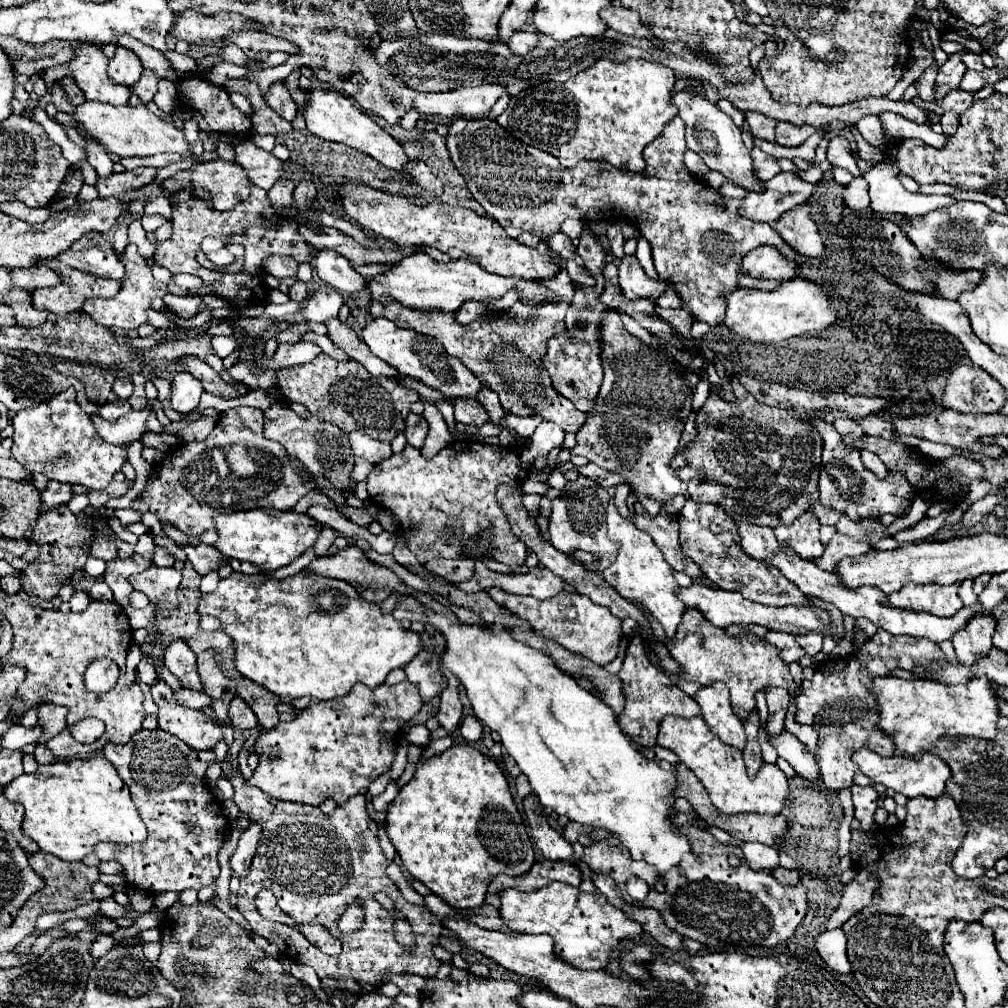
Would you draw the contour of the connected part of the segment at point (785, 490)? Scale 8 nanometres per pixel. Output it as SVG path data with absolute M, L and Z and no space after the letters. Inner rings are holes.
M730 375L730 383L732 383L732 391L734 391L734 395L736 395L736 401L734 401L734 403L728 403L728 401L724 401L716 391L710 391L710 397L708 397L706 403L696 411L696 417L694 417L698 435L694 437L694 441L692 441L686 449L680 449L680 451L670 459L670 467L672 467L672 469L676 471L676 475L688 485L690 499L696 501L696 503L714 503L714 505L720 505L734 521L736 521L736 517L740 517L740 513L744 513L752 523L768 525L768 527L772 527L772 529L778 527L778 525L788 525L788 523L792 523L794 519L798 519L802 513L806 513L806 509L818 499L818 471L820 471L820 457L822 457L822 437L820 437L820 433L818 433L808 421L792 419L792 415L790 415L786 409L782 409L782 407L768 407L768 405L764 405L764 403L758 403L758 401L742 387L742 383L738 381L738 377ZM732 411L742 411L742 413L738 415L740 425L734 427L734 429L730 429L730 427L720 427L720 417L730 417ZM752 411L762 411L762 413L760 413L760 417L756 417Z

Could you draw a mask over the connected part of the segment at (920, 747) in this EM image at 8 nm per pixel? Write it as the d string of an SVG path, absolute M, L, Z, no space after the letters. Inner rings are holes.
M984 677L972 679L968 685L944 685L930 679L874 679L874 691L880 705L880 729L892 735L894 745L904 755L928 751L932 743L944 737L982 737L994 739L996 723L1000 719L998 695L992 683Z

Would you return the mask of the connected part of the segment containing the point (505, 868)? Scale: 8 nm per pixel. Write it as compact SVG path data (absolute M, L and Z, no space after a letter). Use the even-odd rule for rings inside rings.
M452 745L444 753L418 763L414 779L404 785L388 807L386 835L396 847L408 873L456 909L474 909L484 903L486 889L496 875L518 877L534 863L532 843L514 805L500 767L470 745Z

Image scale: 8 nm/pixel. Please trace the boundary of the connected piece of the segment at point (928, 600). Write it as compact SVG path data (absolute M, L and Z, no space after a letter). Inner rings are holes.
M909 583L900 591L887 596L888 605L910 611L926 611L938 617L950 617L960 607L962 601L958 597L960 583L952 585L915 585Z

